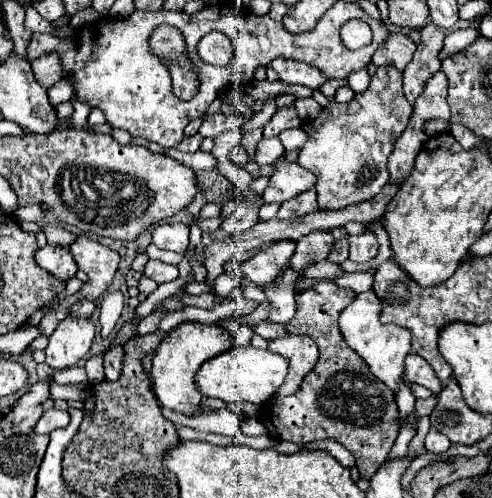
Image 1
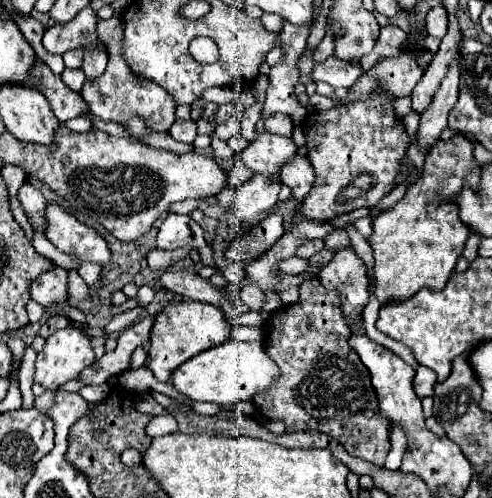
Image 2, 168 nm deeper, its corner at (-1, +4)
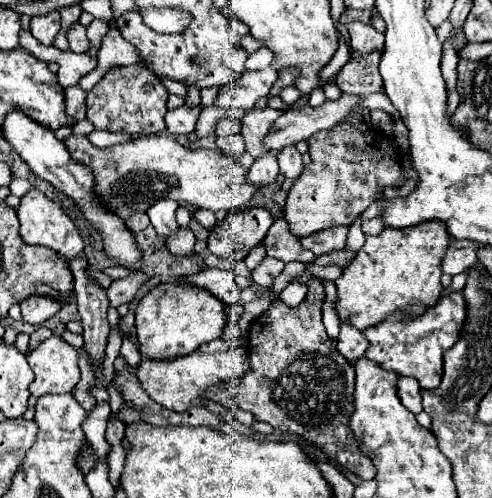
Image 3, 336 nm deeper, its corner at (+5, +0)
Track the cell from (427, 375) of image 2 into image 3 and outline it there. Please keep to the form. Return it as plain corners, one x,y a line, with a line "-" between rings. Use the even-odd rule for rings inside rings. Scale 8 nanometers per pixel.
400,378
396,382
398,388
398,398
400,402
412,412
412,414
420,414
422,412
422,400
420,400
420,386
416,384
416,380
408,380
408,378

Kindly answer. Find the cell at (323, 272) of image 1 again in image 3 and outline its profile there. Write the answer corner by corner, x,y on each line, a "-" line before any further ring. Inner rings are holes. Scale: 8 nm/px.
266,258
254,272
252,272
252,280
256,284
260,284
262,288
270,288
272,280
284,270
284,262
276,260
276,258

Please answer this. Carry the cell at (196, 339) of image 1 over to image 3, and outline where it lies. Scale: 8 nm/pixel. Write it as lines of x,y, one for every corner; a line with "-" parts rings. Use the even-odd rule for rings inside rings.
168,282
154,286
136,308
136,336
140,352
146,358
176,358
194,352
200,344
220,338
224,330
224,302
208,290
186,284

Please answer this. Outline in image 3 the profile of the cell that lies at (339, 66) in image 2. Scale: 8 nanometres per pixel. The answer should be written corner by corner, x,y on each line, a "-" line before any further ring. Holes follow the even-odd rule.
370,52
360,60
350,60
336,78
336,84
342,92
366,96
370,92
380,92
384,88
382,76
378,72
382,52

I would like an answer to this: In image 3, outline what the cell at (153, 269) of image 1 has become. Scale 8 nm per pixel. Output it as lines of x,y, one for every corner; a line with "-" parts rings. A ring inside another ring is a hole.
206,268
194,276
188,276
186,282
200,286
200,288
206,288
208,292
212,292
214,296
218,296
220,300
224,300
230,306
240,304
240,288
238,288
236,278
230,270

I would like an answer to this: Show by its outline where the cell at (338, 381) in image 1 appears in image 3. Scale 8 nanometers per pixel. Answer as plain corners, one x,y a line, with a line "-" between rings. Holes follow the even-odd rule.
308,280
308,294
302,304
290,308
280,300
272,302
268,312
258,316
248,332
246,350
250,358
250,368
242,378
228,380
222,386
206,388
204,398
220,402
224,406
238,406
246,412
252,412
254,420
266,422
272,428
290,430
304,436
310,444
322,450
330,460
340,464
344,470
356,474
362,480
372,480
376,476
372,462
366,454
360,452
352,430
348,428
348,416
352,414
352,394
354,394
354,368
336,352
336,342
328,338
322,324
322,304
324,304
324,286
320,280

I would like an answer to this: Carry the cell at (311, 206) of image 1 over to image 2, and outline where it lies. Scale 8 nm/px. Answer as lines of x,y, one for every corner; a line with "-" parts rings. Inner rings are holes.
296,154
294,160
286,166
286,176
282,176
282,184
286,184
292,190
292,198
302,204
306,194
310,192
314,184
314,170
306,156

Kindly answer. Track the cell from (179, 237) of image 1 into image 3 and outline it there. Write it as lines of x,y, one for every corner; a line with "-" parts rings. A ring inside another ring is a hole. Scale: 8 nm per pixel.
160,198
160,200
156,200
156,204
152,204
146,210
146,214
162,242
166,236
170,236
176,230
176,208
178,208
178,204
174,200

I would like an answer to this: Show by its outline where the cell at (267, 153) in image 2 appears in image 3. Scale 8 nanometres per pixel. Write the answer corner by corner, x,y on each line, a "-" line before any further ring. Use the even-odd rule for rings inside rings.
252,108
240,120
242,136
244,136
244,142
246,142
246,152
250,152
254,158
266,152
262,140
268,134
268,128
272,126
272,122
280,114
282,114
282,110
274,110
274,108
264,108
264,110

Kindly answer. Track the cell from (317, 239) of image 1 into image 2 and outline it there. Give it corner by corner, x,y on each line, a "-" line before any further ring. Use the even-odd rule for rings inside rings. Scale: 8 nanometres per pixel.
308,240
306,244
302,244
298,250
296,250
296,256
300,258
310,258
314,256
316,252
320,252
324,248
324,240

